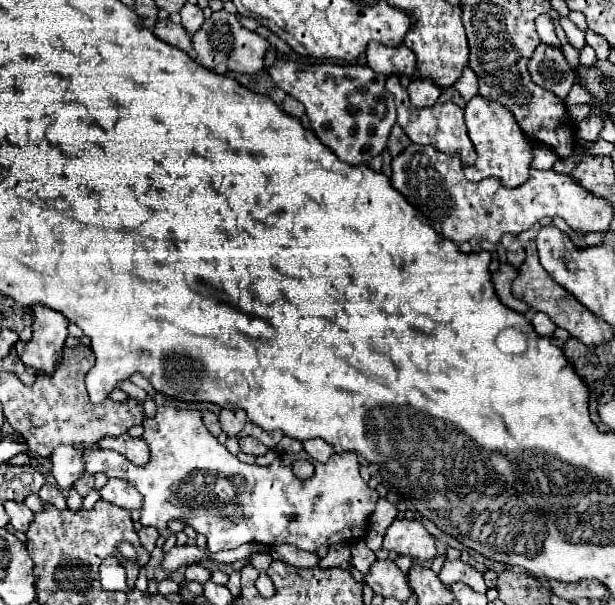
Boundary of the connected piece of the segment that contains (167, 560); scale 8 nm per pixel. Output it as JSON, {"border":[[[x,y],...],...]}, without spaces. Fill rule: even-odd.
{"border":[[[175,546],[165,554],[161,568],[165,572],[175,572],[181,566],[189,566],[189,564],[201,562],[205,558],[207,558],[207,550],[199,550],[197,546]]]}

